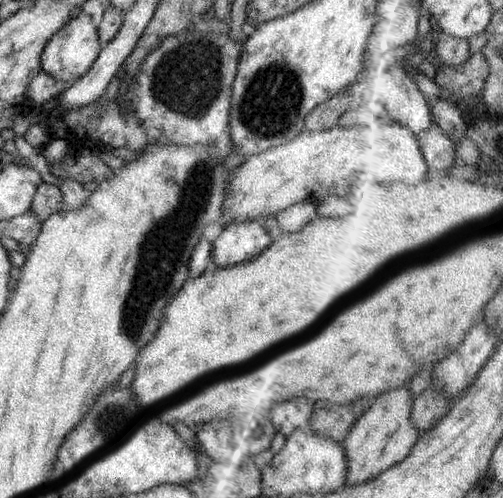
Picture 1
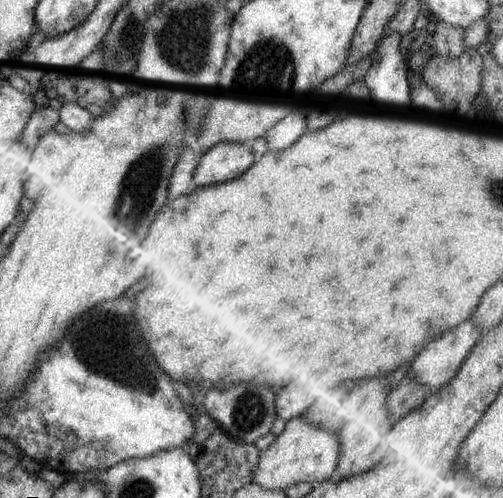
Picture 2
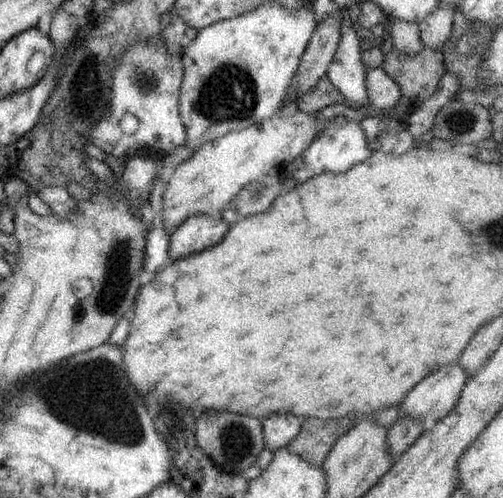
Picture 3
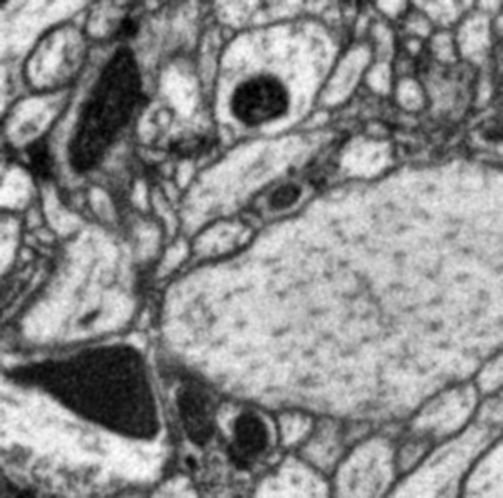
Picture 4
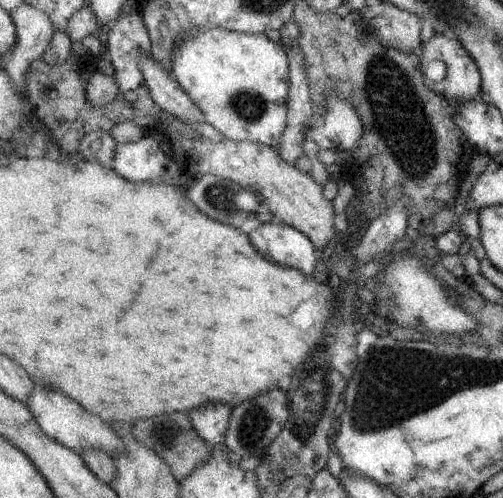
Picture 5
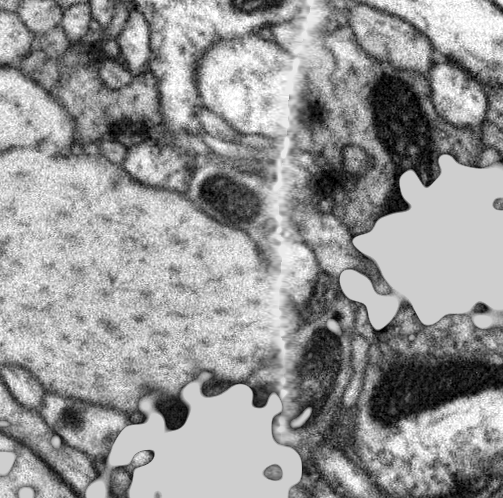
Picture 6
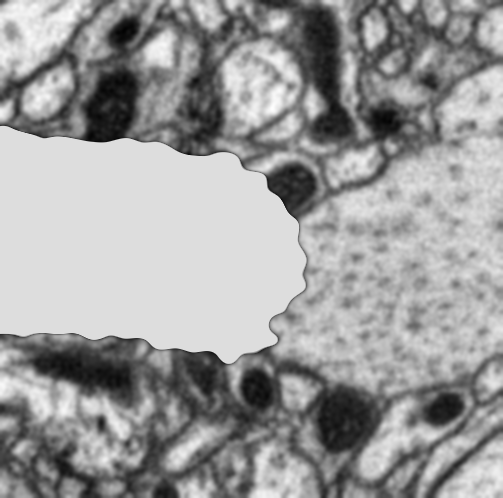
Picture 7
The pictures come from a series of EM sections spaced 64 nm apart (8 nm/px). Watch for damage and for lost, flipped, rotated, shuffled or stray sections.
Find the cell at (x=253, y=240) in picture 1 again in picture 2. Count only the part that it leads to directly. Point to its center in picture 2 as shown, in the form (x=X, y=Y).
(x=224, y=162)

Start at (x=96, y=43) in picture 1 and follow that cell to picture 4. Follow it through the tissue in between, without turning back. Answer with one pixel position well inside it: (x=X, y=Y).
(x=60, y=56)

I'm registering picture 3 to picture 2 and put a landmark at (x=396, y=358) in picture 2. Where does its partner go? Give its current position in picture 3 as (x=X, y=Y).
(x=395, y=391)

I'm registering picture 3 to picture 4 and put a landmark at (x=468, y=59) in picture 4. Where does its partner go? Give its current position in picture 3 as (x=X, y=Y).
(x=430, y=47)

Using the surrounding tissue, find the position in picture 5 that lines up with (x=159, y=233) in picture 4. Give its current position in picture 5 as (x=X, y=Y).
(x=343, y=233)

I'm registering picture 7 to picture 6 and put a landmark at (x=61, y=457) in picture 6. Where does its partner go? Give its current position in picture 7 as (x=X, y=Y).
(x=462, y=445)

